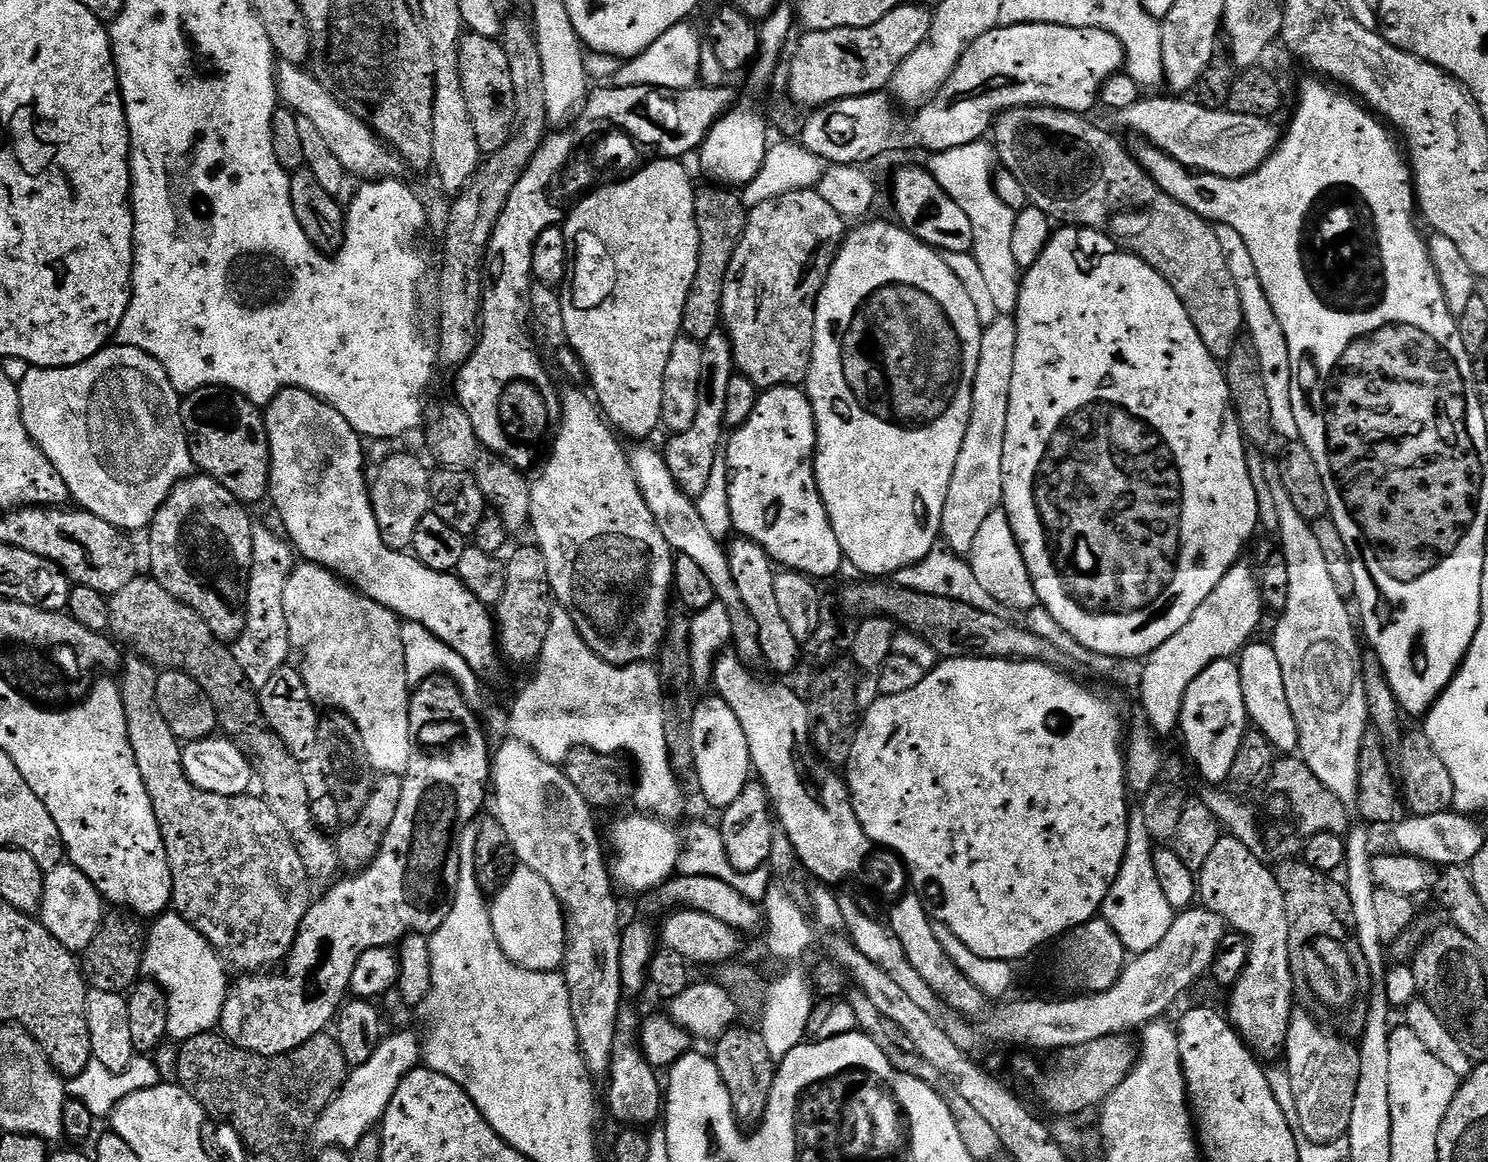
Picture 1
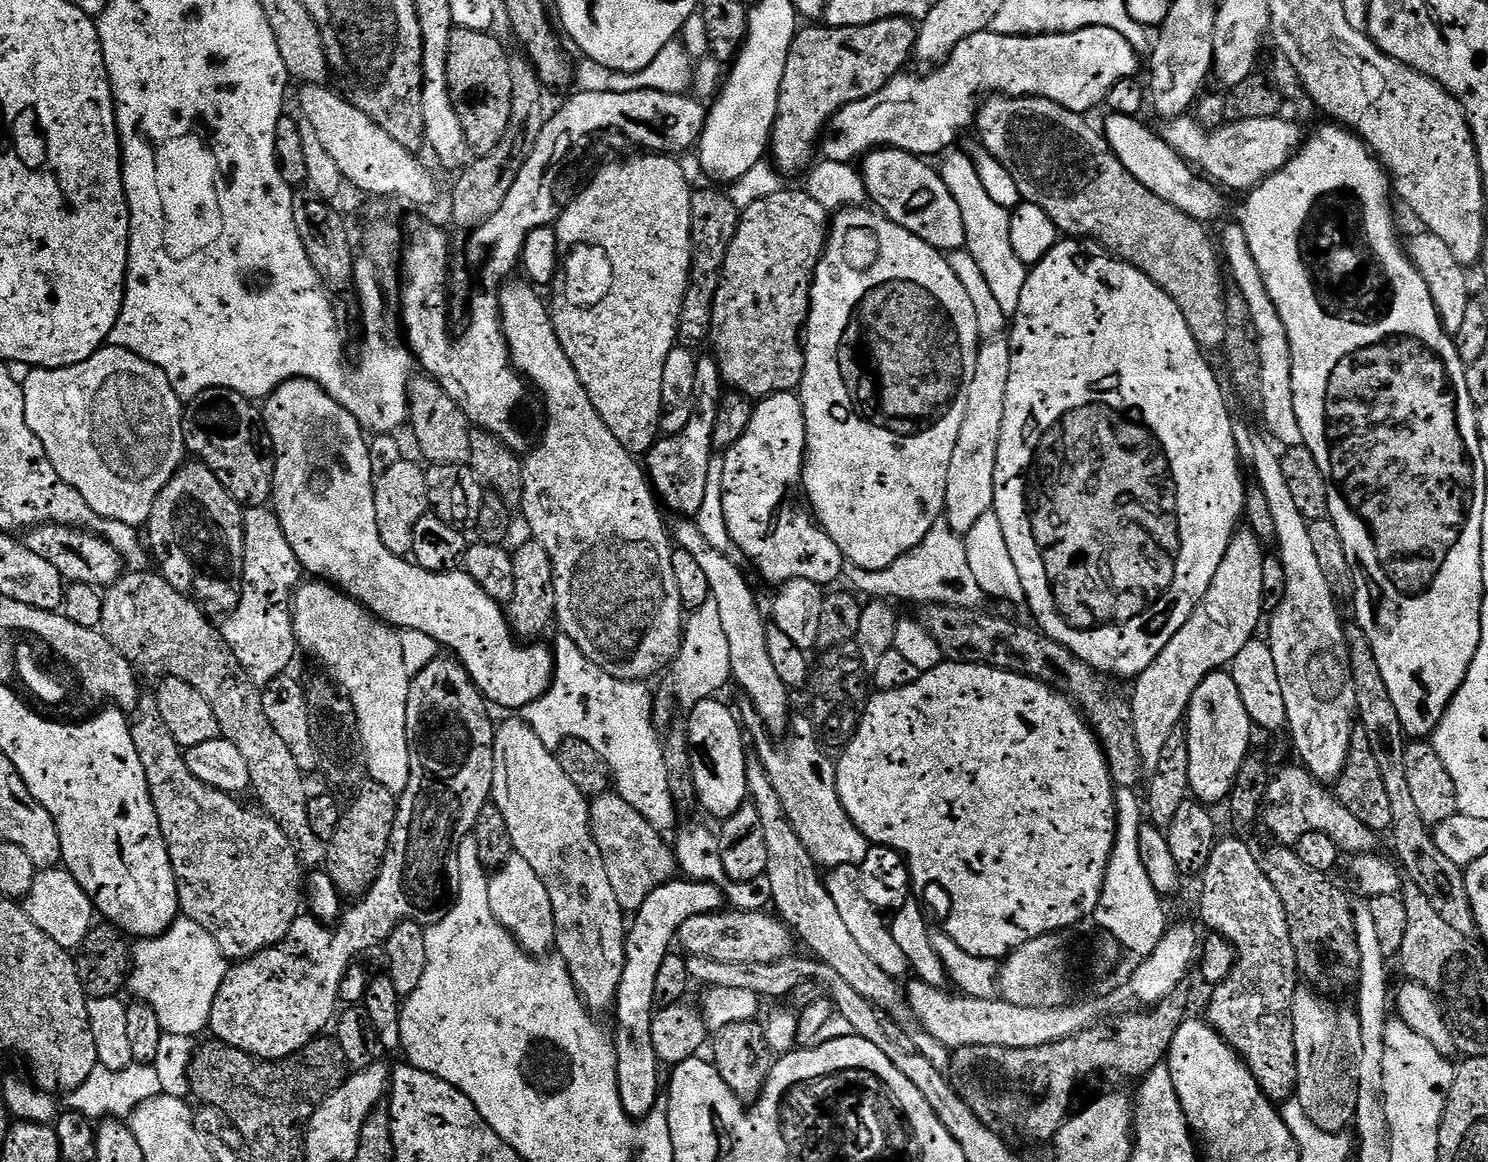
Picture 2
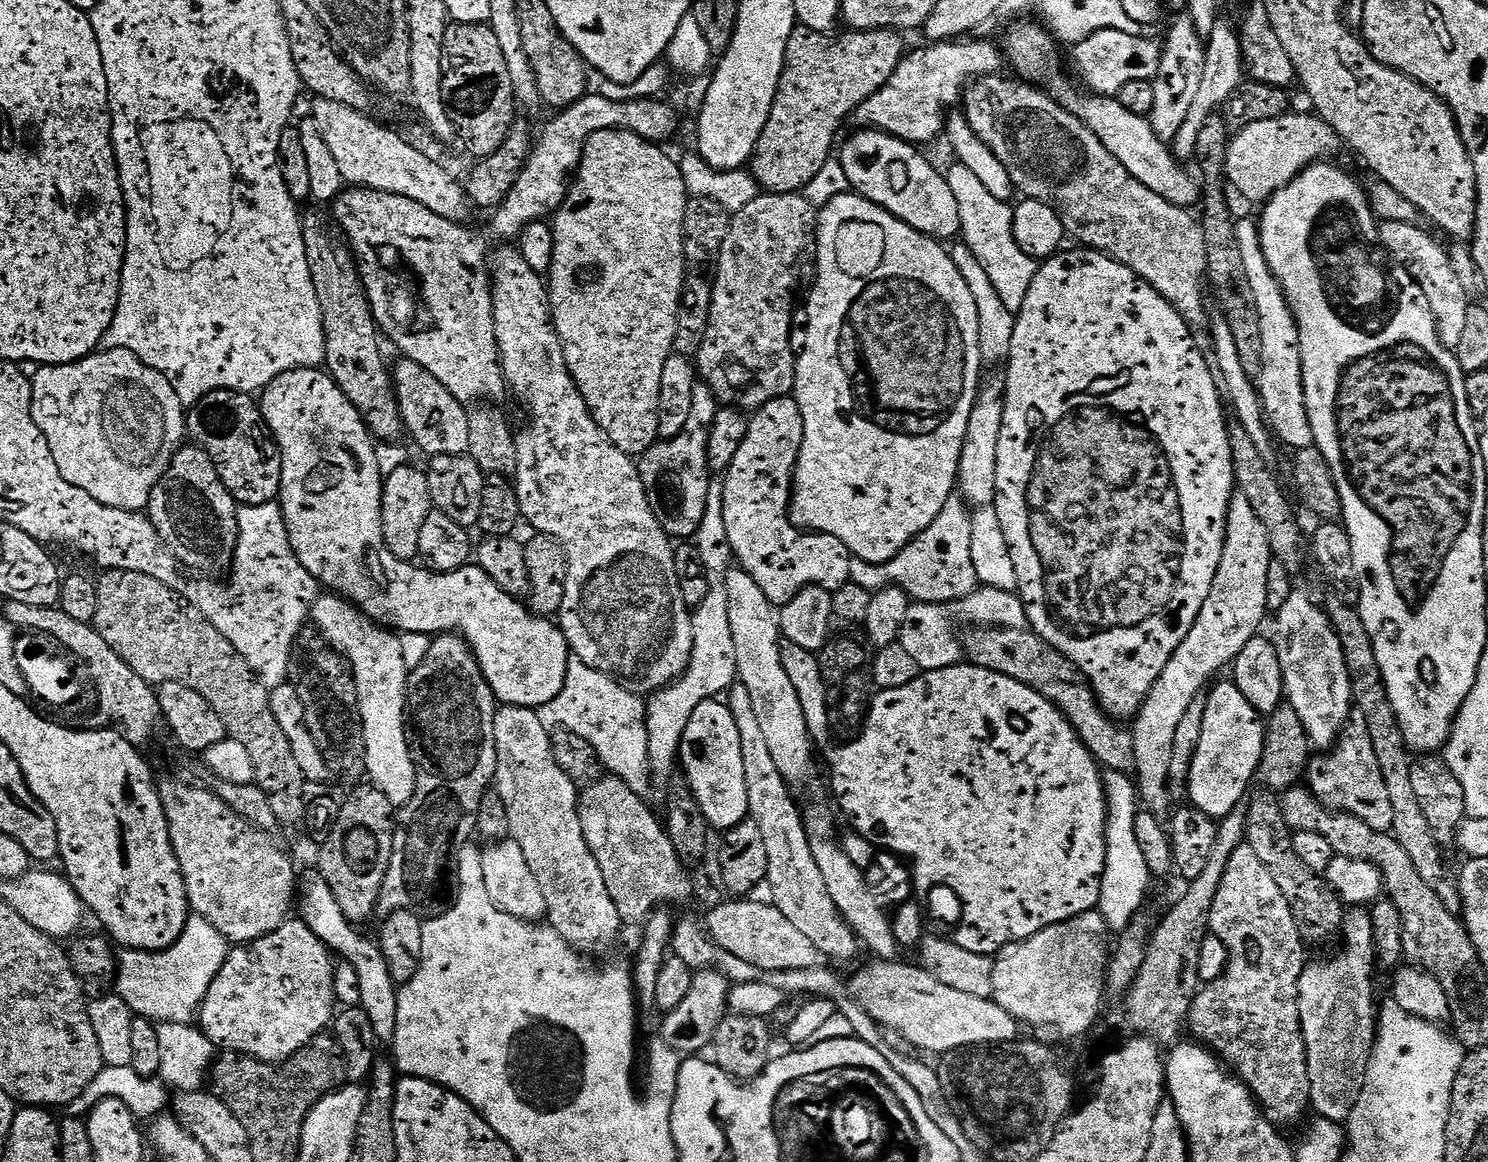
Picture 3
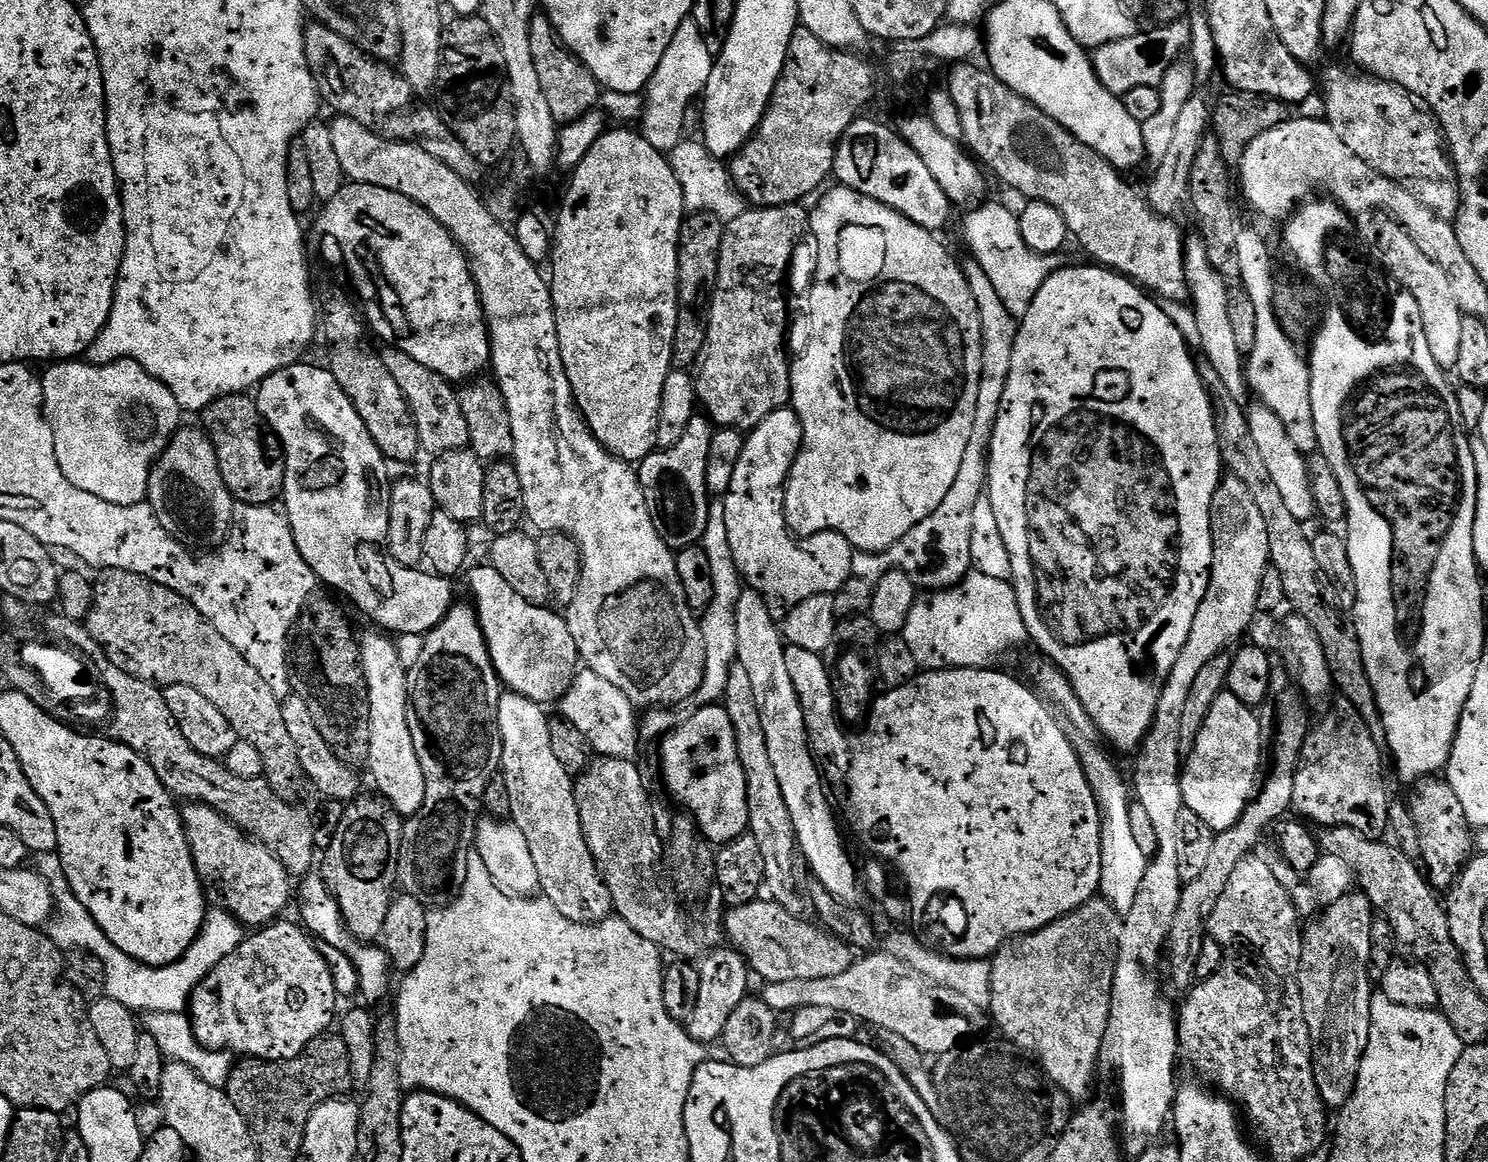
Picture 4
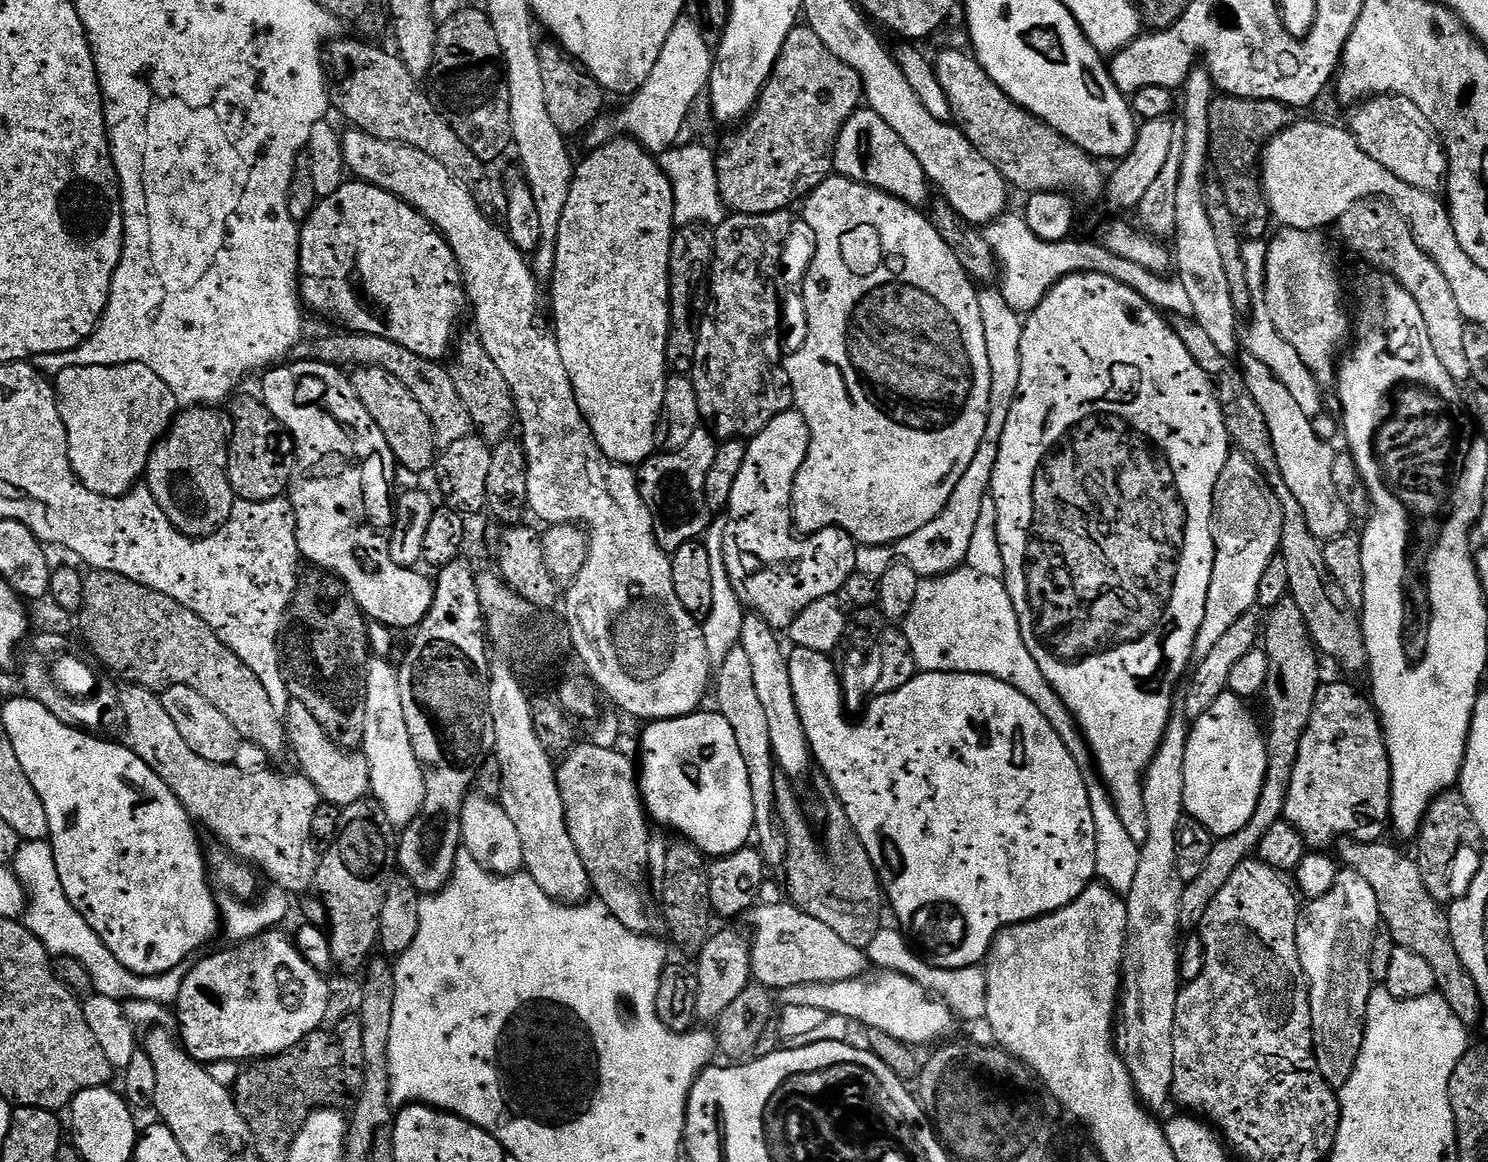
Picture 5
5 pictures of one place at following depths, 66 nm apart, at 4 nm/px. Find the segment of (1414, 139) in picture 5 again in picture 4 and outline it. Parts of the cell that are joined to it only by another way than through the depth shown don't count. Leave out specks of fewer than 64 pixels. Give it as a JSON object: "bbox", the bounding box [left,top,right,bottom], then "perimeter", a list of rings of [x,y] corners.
{"bbox":[1322,68,1460,221],"perimeter":[[[1332,68],[1325,74],[1324,84],[1322,80],[1323,115],[1328,125],[1334,130],[1334,134],[1338,134],[1338,138],[1342,138],[1342,142],[1346,142],[1350,150],[1354,150],[1354,154],[1358,154],[1358,158],[1362,158],[1362,162],[1366,162],[1366,166],[1398,182],[1398,186],[1406,186],[1406,190],[1410,190],[1410,194],[1414,194],[1418,202],[1430,206],[1434,214],[1455,221],[1460,213],[1460,179],[1446,147],[1444,131],[1440,128],[1436,115],[1432,113],[1432,107],[1410,90],[1392,84],[1389,80],[1378,80],[1374,76],[1356,72],[1351,72],[1348,68]]]}

